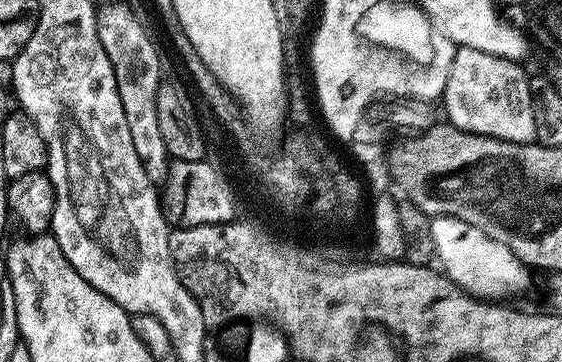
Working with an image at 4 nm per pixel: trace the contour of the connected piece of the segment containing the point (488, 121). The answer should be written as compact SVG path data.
M469 46L459 47L452 55L442 95L447 121L457 130L500 138L504 142L536 142L532 83L522 67L517 62L478 52Z

